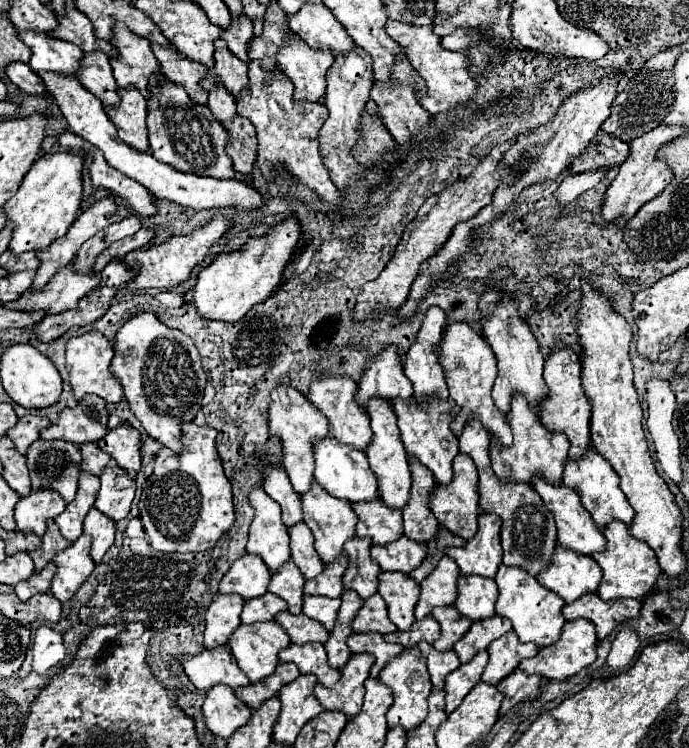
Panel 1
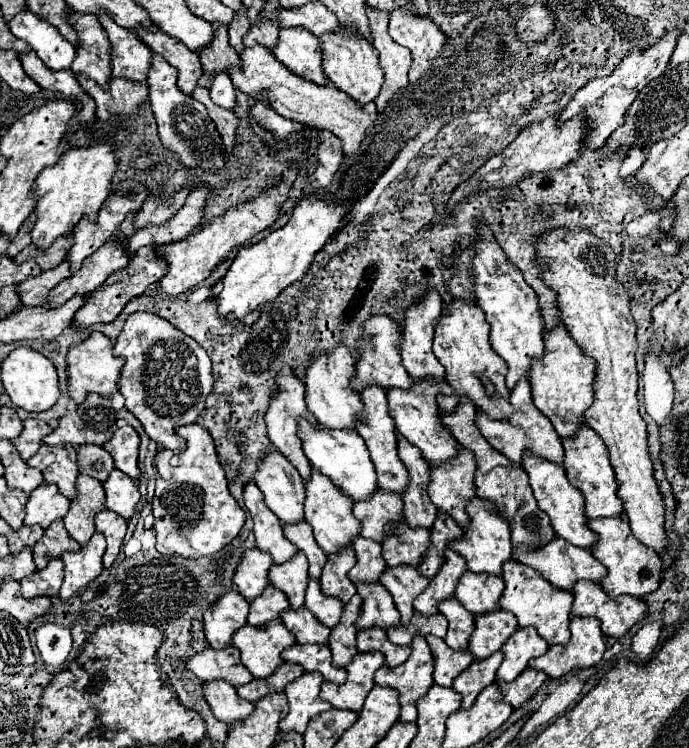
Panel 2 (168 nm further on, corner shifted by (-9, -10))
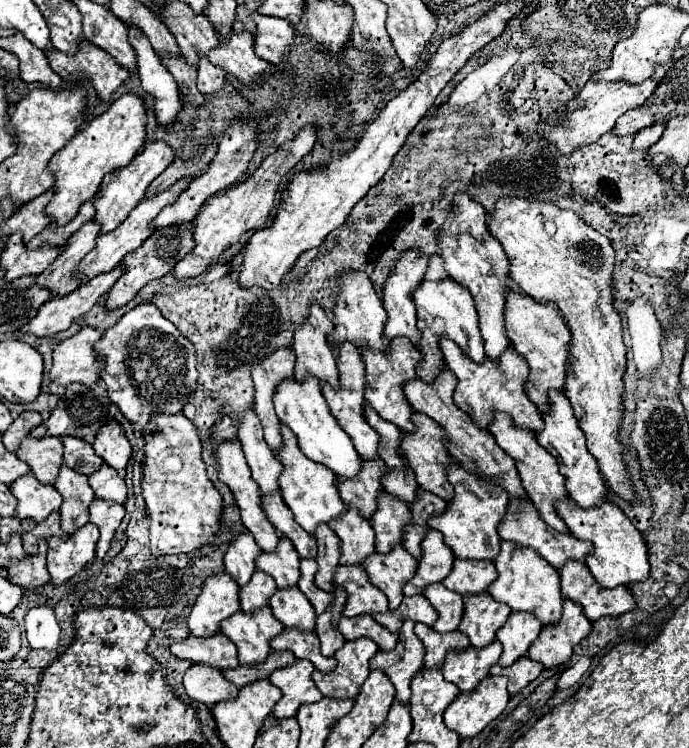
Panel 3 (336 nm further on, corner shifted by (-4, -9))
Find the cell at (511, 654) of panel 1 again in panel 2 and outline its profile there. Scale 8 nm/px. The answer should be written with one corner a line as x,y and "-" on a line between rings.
521,628
503,644
501,650
505,658
497,670
497,682
513,682
527,668
527,662
531,658
543,656
549,646
533,628

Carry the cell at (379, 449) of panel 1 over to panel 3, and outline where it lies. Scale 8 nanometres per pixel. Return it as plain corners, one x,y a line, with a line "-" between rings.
344,343
338,347
338,379
340,379
340,387
334,389
330,385
322,385
322,395
330,407
330,413
338,419
338,425
350,435
350,439
354,439
354,449
358,451
358,455
362,459
378,459
376,447
378,447
378,435
374,435
374,429
368,427
366,419
364,419
364,387
366,387
366,377
364,377
364,365
360,359
358,349
352,343

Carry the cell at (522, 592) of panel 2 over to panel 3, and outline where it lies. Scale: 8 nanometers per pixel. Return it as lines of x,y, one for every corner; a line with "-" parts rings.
502,541
498,559
494,561
498,577
488,587
490,595
510,605
512,611
528,611
534,613
544,625
558,623
562,615
562,593
560,593
560,575
550,567
544,559
538,559
536,551
530,551
530,547
514,547
512,543

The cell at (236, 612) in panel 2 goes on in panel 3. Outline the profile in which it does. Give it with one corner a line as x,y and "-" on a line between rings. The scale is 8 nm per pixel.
226,571
214,573
204,579
202,593
190,611
190,633
194,637
208,637
218,633
220,621
240,611
240,587
226,575

